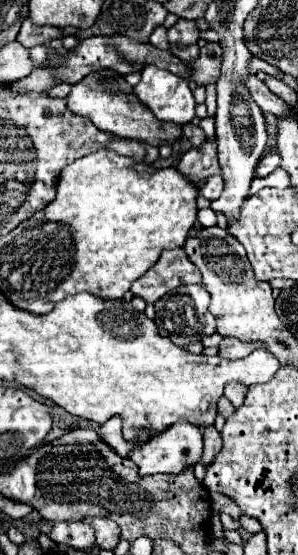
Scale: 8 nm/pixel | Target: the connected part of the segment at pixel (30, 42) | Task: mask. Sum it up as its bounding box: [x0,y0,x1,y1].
[17,18,65,48]

